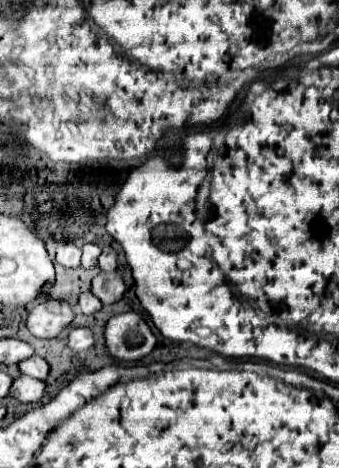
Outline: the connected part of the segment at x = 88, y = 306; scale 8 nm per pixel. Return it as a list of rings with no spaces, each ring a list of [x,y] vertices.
[[[84,291],[84,293],[80,295],[80,299],[78,299],[78,305],[80,305],[80,311],[82,311],[84,315],[92,315],[92,313],[96,313],[96,311],[102,309],[100,299],[98,299],[92,291]]]

